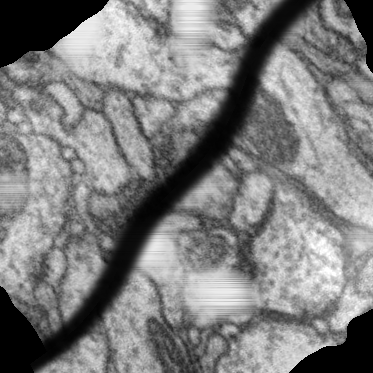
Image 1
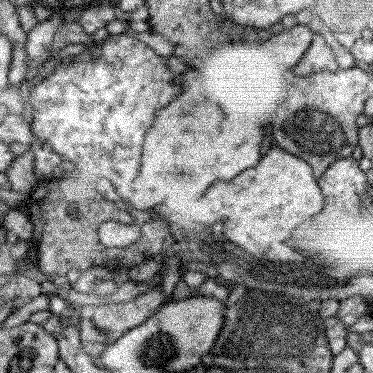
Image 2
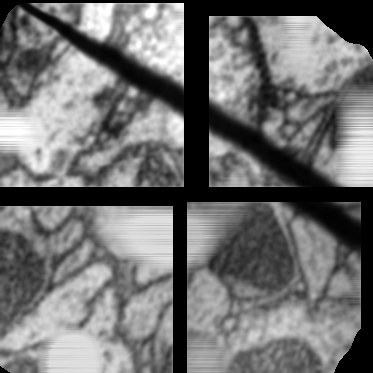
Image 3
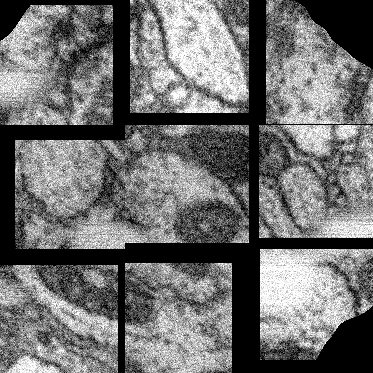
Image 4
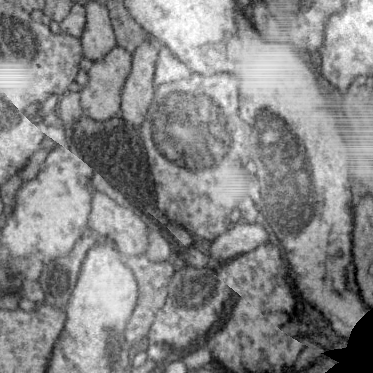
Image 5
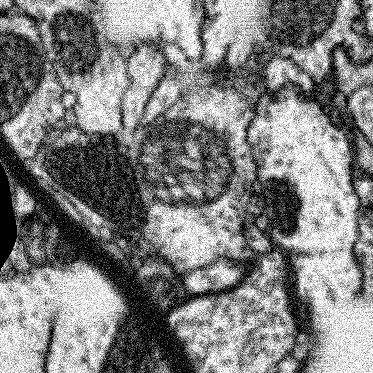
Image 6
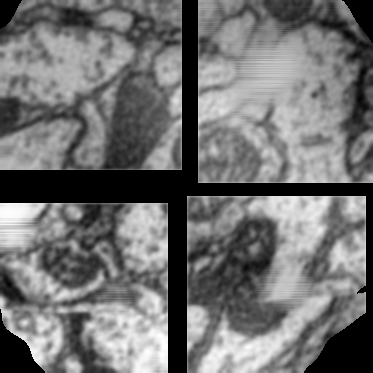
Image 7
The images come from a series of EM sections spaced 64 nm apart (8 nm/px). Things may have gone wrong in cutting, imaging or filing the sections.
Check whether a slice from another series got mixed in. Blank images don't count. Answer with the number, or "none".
2

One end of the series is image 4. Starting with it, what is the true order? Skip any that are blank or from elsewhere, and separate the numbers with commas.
4, 7, 5, 1, 6, 3

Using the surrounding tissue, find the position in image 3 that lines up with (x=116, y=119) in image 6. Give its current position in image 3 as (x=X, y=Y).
(x=200, y=277)

